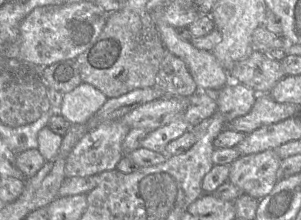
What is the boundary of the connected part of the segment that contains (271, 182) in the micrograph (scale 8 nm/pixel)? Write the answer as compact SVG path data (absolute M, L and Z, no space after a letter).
M275 149L240 156L229 165L229 181L240 188L243 194L247 194L260 200L272 191L279 180L280 163L281 159L277 155Z

